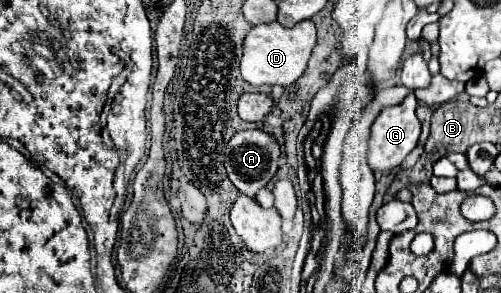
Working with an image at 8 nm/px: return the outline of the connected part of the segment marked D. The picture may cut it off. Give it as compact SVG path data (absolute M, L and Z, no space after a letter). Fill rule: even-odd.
M310 19L300 21L294 27L284 27L278 21L254 25L244 39L240 73L244 81L248 81L254 87L258 85L288 87L304 73L314 45L316 45L316 25Z

